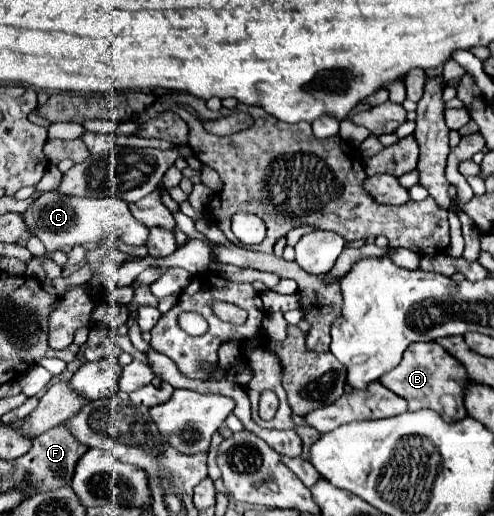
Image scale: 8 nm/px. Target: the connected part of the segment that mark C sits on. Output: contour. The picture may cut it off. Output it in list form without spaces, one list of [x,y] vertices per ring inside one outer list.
[[[47,191],[39,195],[27,211],[21,213],[27,229],[41,239],[47,251],[55,251],[63,245],[85,245],[85,243],[99,243],[111,237],[123,239],[127,245],[145,245],[149,229],[133,219],[129,207],[123,199],[117,197],[63,197],[57,191]]]

